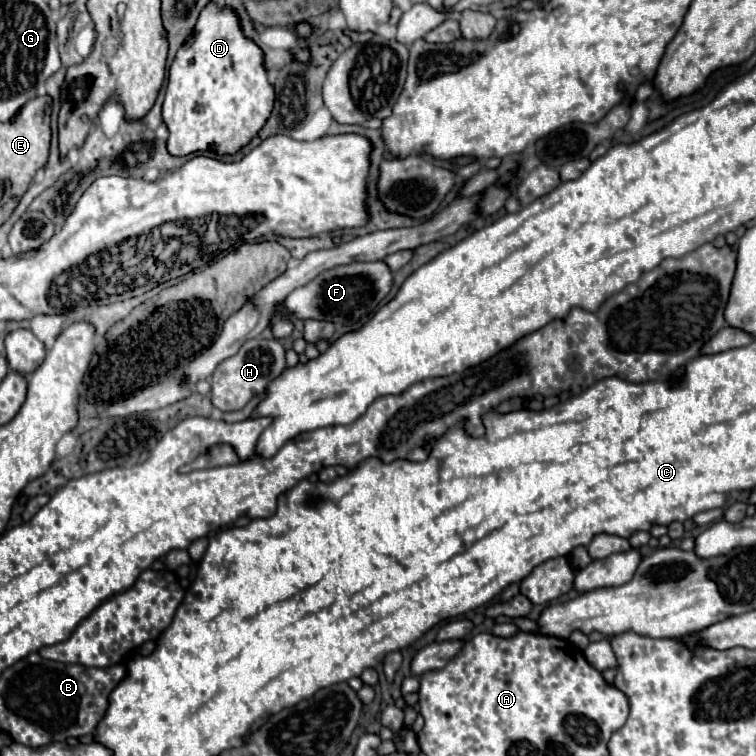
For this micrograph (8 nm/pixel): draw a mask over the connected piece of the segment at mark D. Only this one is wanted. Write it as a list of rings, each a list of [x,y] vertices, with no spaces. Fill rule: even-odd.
[[[208,2],[194,26],[192,40],[178,50],[168,74],[168,90],[164,98],[162,116],[170,130],[170,154],[186,156],[208,148],[216,148],[220,154],[238,152],[266,124],[274,106],[274,98],[274,86],[268,82],[268,72],[264,68],[264,52],[256,42],[244,36],[236,10],[228,6],[220,8],[216,2]],[[198,104],[202,104],[200,112],[196,112]]]

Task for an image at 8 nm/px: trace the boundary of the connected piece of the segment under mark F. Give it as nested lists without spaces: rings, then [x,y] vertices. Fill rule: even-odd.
[[[384,260],[378,262],[350,262],[346,266],[336,266],[318,274],[306,286],[292,290],[286,304],[286,314],[294,320],[320,320],[320,322],[334,322],[336,328],[344,326],[348,330],[356,330],[364,326],[374,312],[386,304],[386,298],[392,290],[394,274],[386,266]]]

